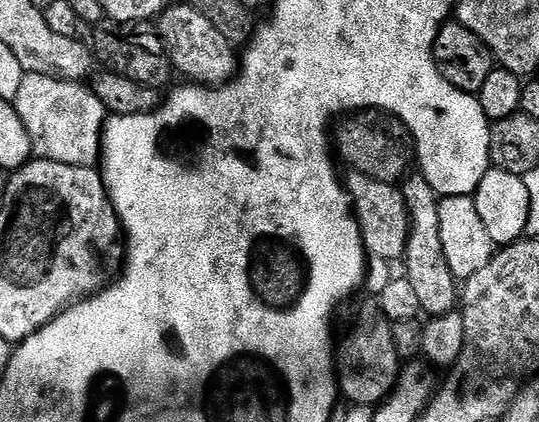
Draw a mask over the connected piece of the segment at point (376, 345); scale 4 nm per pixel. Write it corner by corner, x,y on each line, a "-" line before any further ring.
378,302
367,304
361,311
359,317
361,324
357,329
362,334
358,338
351,338
349,345
345,349
345,373
340,376
339,389
342,396
349,399
349,403
354,406
378,406
384,402
386,396
393,391
393,387
397,383
397,379
401,372
401,356
394,341
392,324
389,322
388,317
384,310
380,307

